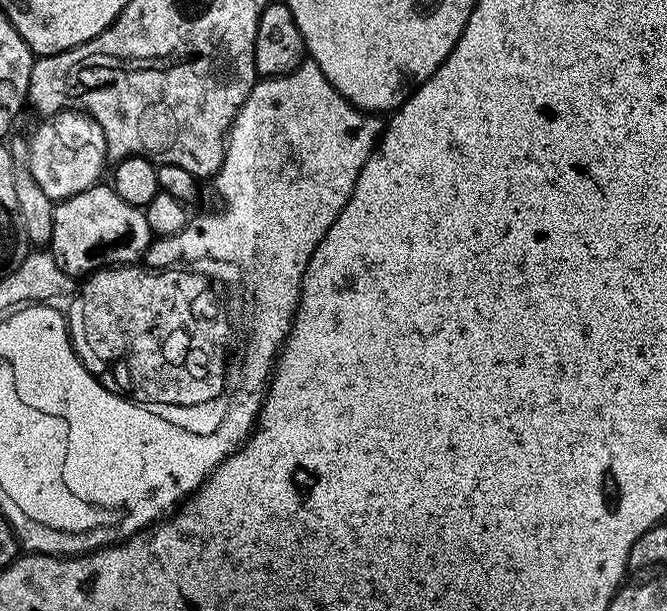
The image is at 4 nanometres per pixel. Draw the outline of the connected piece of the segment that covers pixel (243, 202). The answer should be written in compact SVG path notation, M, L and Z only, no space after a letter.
M305 62L299 64L293 72L287 72L285 76L269 76L267 78L257 79L256 84L250 90L246 102L236 112L236 117L232 123L232 128L228 131L228 143L224 146L224 161L222 166L216 172L214 183L216 183L216 192L220 195L220 200L224 203L224 208L217 212L204 212L201 216L193 215L188 224L178 234L173 236L161 236L153 239L148 249L144 252L143 263L152 270L163 270L165 268L175 268L184 266L187 260L217 260L220 264L229 264L232 268L237 268L238 278L242 282L248 283L248 288L256 295L256 304L292 304L298 307L300 304L300 287L302 278L306 274L306 266L318 250L318 242L326 238L326 230L334 226L334 218L346 206L354 186L358 182L358 174L362 174L362 166L370 158L370 154L376 149L376 142L382 135L382 120L376 114L369 114L360 111L354 107L342 94L334 90L334 86L322 74L322 70L317 64Z

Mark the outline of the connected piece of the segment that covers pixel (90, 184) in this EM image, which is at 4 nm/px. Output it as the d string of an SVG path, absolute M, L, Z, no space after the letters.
M83 110L58 112L43 122L45 124L30 136L28 146L28 165L30 174L34 174L34 182L38 182L54 202L69 200L74 194L82 194L82 190L95 188L103 177L100 175L108 156L102 126Z

